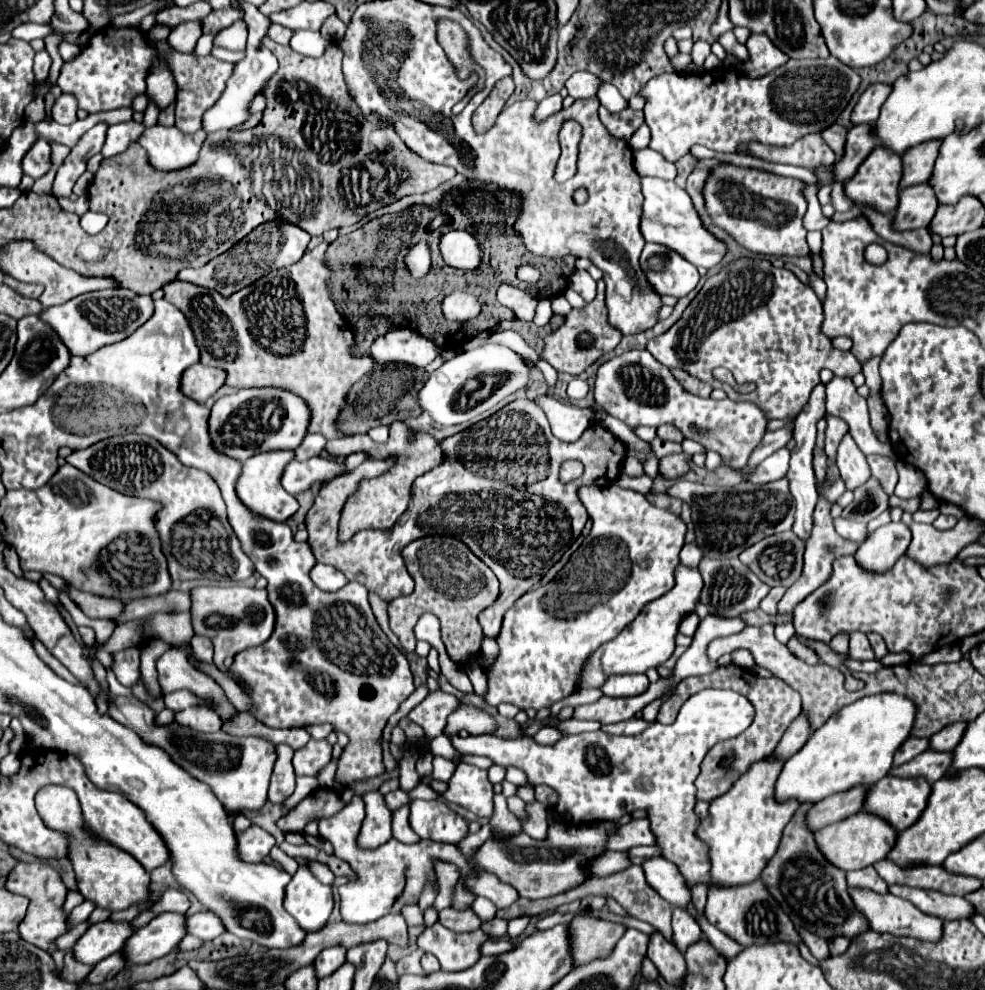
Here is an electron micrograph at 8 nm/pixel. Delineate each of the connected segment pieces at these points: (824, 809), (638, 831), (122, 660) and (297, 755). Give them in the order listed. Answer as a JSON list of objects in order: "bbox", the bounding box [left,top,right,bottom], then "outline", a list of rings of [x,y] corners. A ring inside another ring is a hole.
[{"bbox":[808,786,870,830],"outline":[[[854,786],[844,794],[832,794],[812,806],[808,812],[808,826],[810,830],[820,830],[832,822],[840,822],[862,810],[864,798],[870,786]]]},{"bbox":[606,818,652,850],"outline":[[[640,818],[640,820],[632,820],[620,828],[616,828],[608,840],[606,840],[606,848],[608,850],[630,850],[634,846],[650,846],[652,844],[652,830],[648,830],[648,820]]]},{"bbox":[112,648,140,686],"outline":[[[128,648],[114,654],[112,670],[122,686],[134,686],[140,678],[140,648]]]},{"bbox":[294,740,332,776],"outline":[[[310,740],[306,748],[294,752],[296,776],[316,776],[320,768],[330,762],[332,746],[326,740]]]}]

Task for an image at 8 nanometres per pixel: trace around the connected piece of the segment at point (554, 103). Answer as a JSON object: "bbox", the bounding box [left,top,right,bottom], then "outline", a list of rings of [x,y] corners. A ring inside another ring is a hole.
{"bbox":[536,94,562,120],"outline":[[[560,94],[548,96],[548,98],[544,98],[542,102],[538,102],[536,120],[542,120],[542,118],[546,118],[546,116],[552,116],[552,114],[558,112],[560,108],[562,108],[562,96],[560,96]]]}

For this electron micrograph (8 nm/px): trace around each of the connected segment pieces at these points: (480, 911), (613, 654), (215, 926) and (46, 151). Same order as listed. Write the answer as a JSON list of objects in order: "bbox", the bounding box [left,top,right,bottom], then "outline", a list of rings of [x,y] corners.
[{"bbox":[472,898,496,920],"outline":[[[476,898],[474,902],[472,902],[472,910],[480,916],[480,920],[492,920],[494,916],[496,916],[496,906],[490,902],[490,900],[486,900],[486,898]]]},{"bbox":[578,564,704,688],"outline":[[[678,564],[674,570],[674,578],[676,578],[676,584],[668,594],[646,604],[644,612],[638,614],[634,622],[630,622],[612,642],[606,642],[588,660],[588,666],[584,666],[584,674],[580,678],[578,688],[600,688],[606,682],[606,678],[612,674],[640,674],[640,672],[646,672],[648,668],[656,668],[664,664],[672,656],[676,648],[674,638],[678,634],[678,624],[682,616],[688,616],[696,610],[702,586],[704,586],[698,568],[688,568]]]},{"bbox":[188,912,226,942],"outline":[[[200,912],[188,918],[188,934],[194,934],[204,942],[218,938],[222,932],[226,932],[226,928],[214,912]]]},{"bbox":[22,138,52,180],"outline":[[[40,138],[32,150],[24,156],[24,162],[22,162],[22,168],[24,168],[24,174],[32,176],[34,180],[42,178],[48,170],[50,170],[50,158],[52,158],[52,150],[50,150],[50,144]]]}]

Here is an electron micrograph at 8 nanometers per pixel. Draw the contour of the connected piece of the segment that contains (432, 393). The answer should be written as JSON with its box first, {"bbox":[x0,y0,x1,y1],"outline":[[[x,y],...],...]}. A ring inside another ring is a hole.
{"bbox":[420,342,532,426],"outline":[[[486,342],[474,350],[468,350],[468,352],[462,352],[458,356],[454,356],[452,360],[444,362],[442,368],[438,368],[436,372],[430,374],[428,382],[424,384],[424,388],[420,390],[420,406],[424,412],[428,412],[436,422],[440,424],[446,424],[446,426],[452,426],[452,424],[460,424],[460,422],[466,422],[466,420],[472,420],[474,416],[490,410],[494,404],[498,404],[500,400],[504,400],[506,396],[522,390],[528,386],[530,382],[530,372],[532,368],[524,362],[524,358],[520,354],[516,354],[514,350],[510,350],[508,346],[502,346],[502,344],[492,344],[492,342]],[[496,374],[506,374],[504,382],[500,382],[494,392],[490,394],[488,400],[480,402],[478,406],[474,406],[472,410],[456,410],[456,402],[458,402],[458,396],[460,396],[460,390],[464,388],[464,384],[470,380],[470,378],[484,378],[484,376],[496,376]]]}

